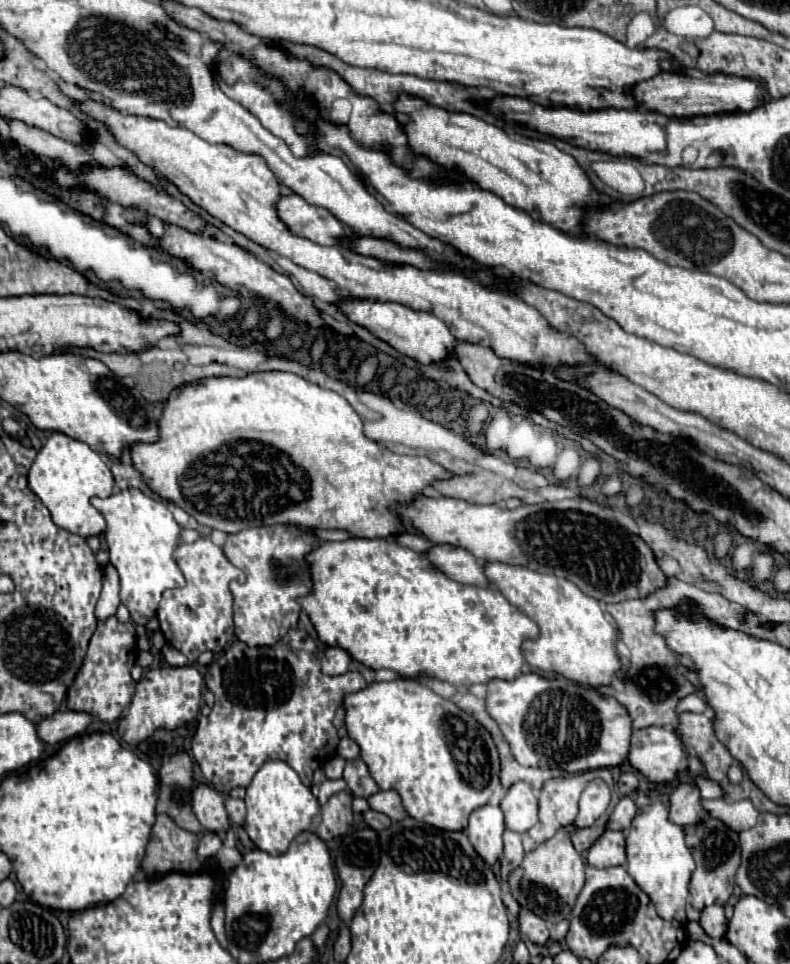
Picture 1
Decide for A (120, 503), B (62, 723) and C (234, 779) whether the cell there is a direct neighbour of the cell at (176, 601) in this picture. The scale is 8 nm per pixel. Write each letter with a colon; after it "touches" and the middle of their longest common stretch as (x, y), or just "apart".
A: touches (176, 587)
B: apart
C: touches (226, 647)

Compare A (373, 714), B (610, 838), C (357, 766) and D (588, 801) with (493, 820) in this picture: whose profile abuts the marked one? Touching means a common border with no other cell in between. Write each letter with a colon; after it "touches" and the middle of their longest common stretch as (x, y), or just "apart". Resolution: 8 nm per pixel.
A: touches (472, 811)
B: apart
C: apart
D: apart

